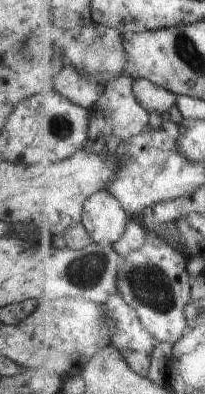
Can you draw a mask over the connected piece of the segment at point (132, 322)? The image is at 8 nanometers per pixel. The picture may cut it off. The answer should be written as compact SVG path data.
M120 290L105 304L110 307L110 317L118 320L120 329L113 345L122 350L139 374L149 377L157 348L154 345L154 334L141 321L137 309L125 300Z

